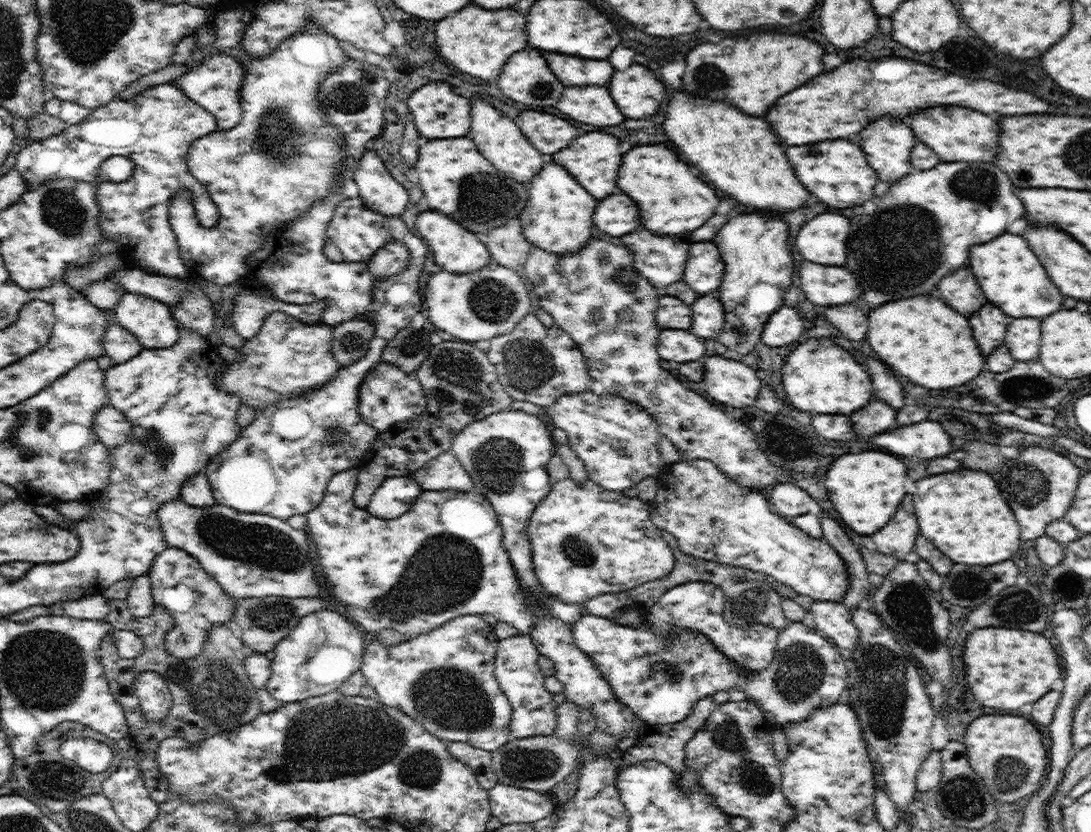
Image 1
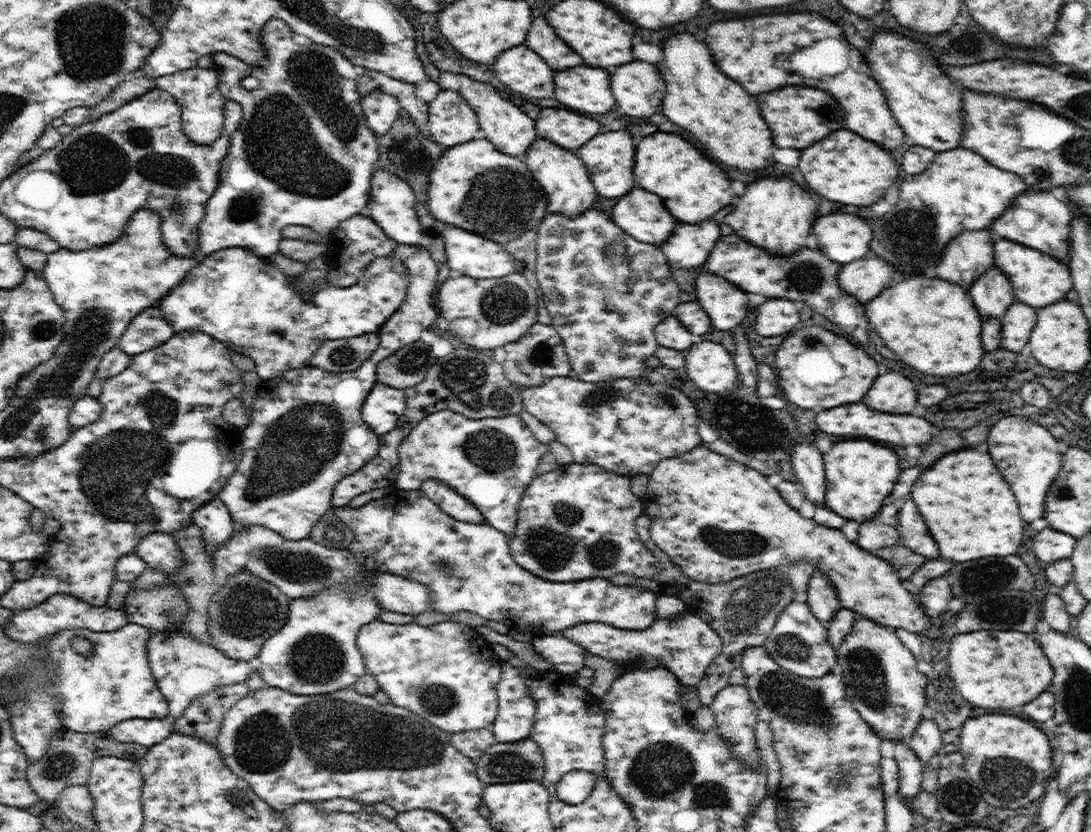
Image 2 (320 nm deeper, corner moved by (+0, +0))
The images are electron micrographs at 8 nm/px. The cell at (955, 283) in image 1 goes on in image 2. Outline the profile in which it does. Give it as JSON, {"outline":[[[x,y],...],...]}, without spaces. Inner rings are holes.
{"outline":[[[988,229],[961,232],[946,245],[943,257],[938,263],[936,276],[944,278],[944,280],[950,280],[950,282],[956,282],[964,288],[970,288],[970,284],[974,280],[995,264],[993,246],[994,241],[990,237]]]}

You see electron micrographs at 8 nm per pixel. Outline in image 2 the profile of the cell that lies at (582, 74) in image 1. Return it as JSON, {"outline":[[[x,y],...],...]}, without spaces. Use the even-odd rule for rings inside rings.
{"outline":[[[536,18],[532,22],[532,28],[526,38],[526,46],[530,50],[536,50],[536,54],[540,54],[544,62],[554,70],[566,70],[584,64],[582,58],[556,36],[556,32],[552,30],[546,18]]]}

